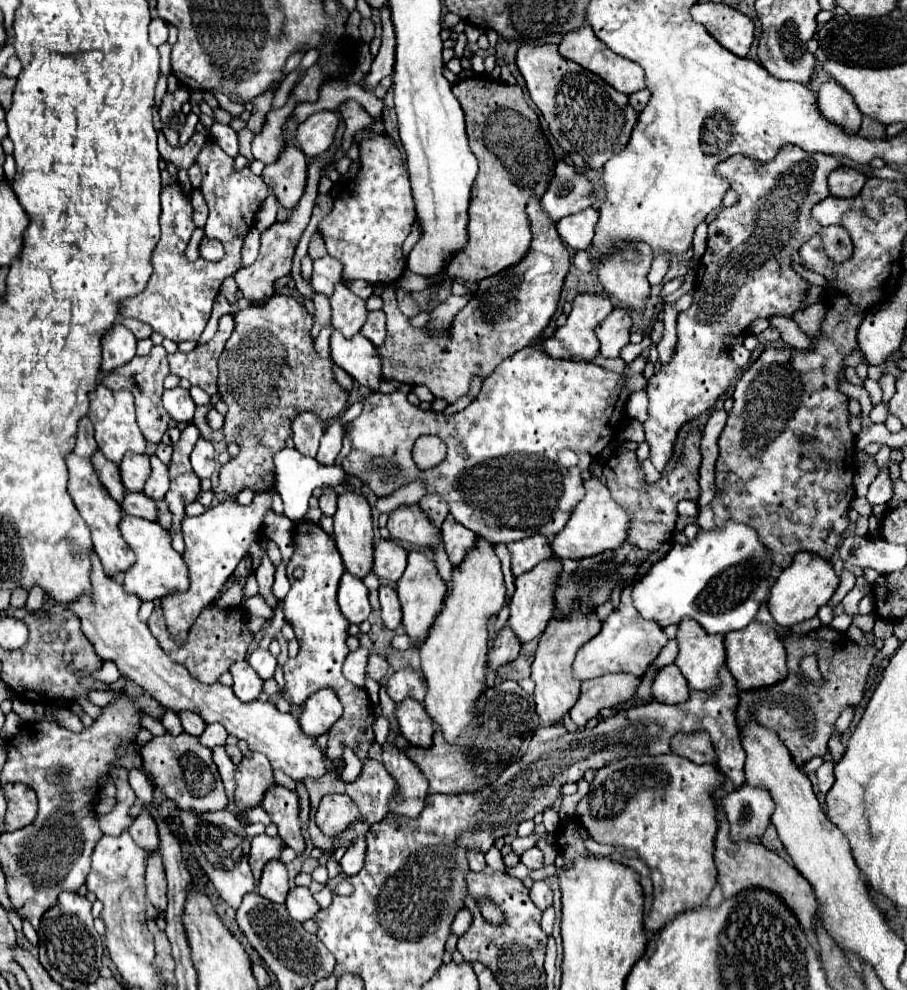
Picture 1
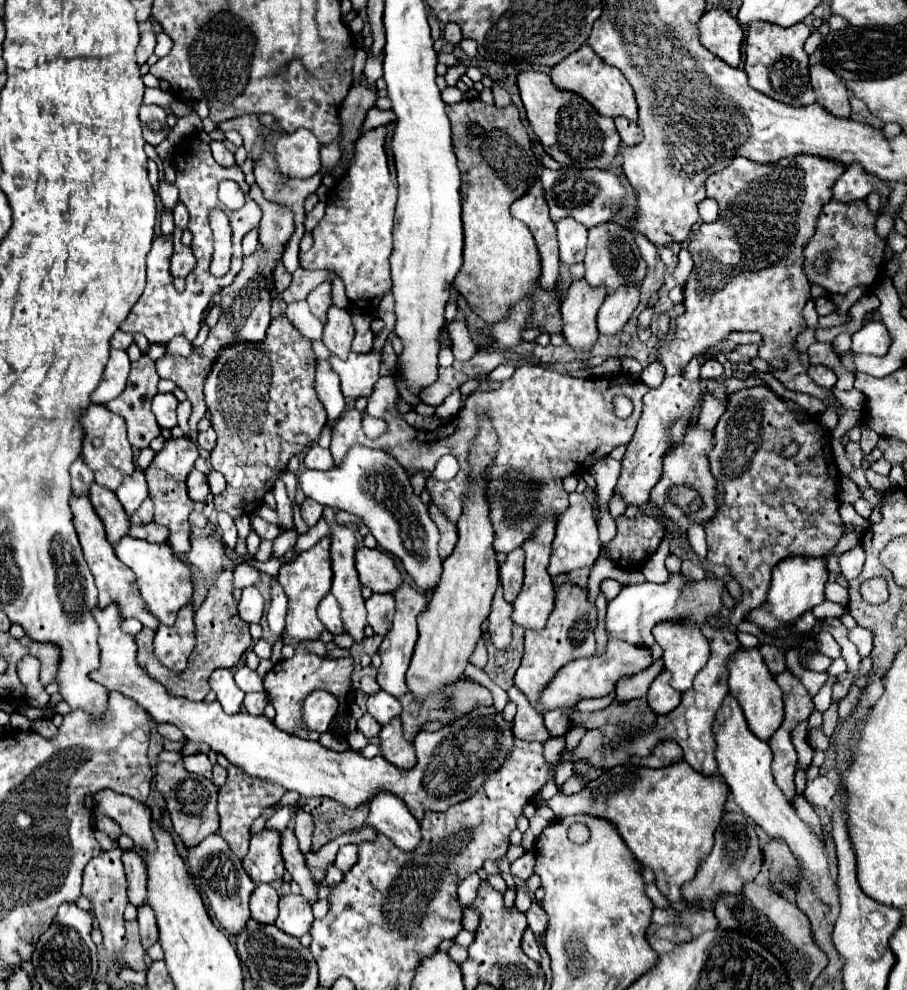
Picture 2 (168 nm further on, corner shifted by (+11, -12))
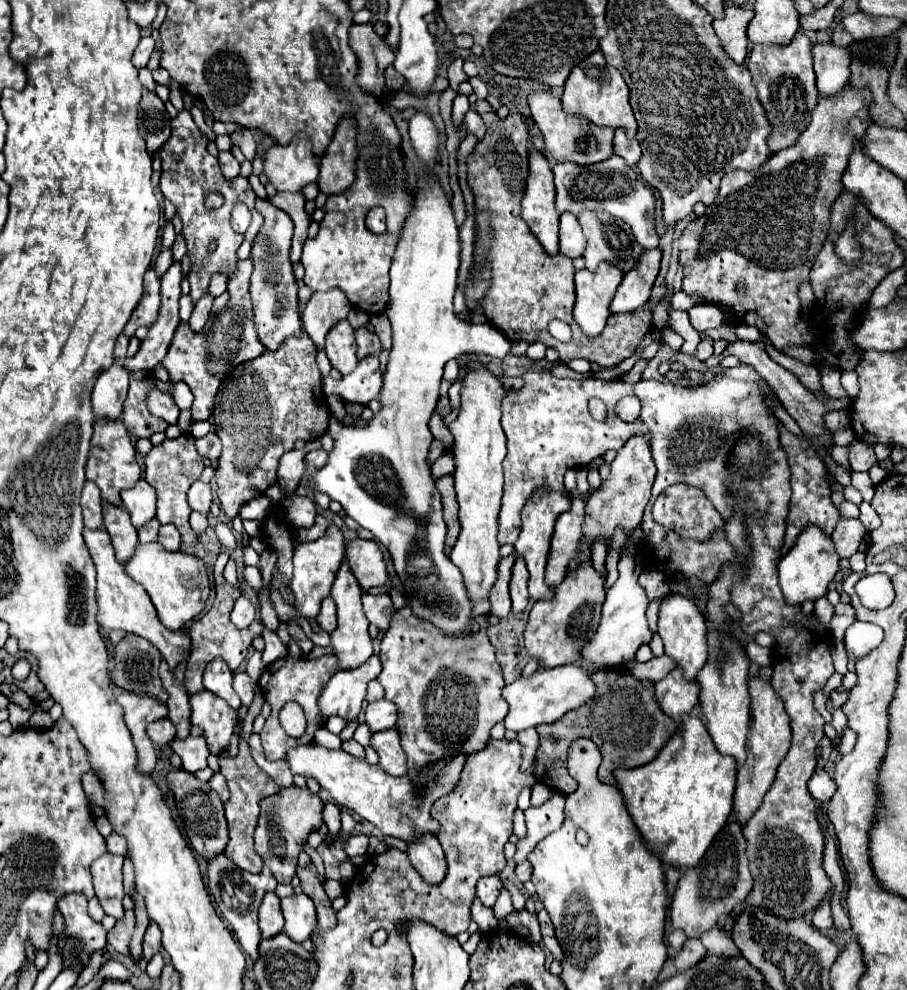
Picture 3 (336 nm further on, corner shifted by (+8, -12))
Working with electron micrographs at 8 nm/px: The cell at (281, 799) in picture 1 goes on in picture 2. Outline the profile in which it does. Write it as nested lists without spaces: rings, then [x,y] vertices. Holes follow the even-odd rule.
[[[285,828],[281,832],[281,856],[285,860],[285,868],[289,870],[289,874],[293,876],[293,880],[299,884],[301,894],[313,904],[317,900],[317,890],[315,890],[315,882],[311,880],[309,868],[305,864],[305,856],[299,850],[299,842],[293,830]]]

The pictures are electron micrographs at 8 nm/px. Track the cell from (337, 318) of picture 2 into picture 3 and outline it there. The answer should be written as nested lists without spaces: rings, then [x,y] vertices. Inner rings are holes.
[[[348,320],[338,322],[338,326],[334,326],[334,330],[330,330],[330,334],[326,336],[326,356],[332,362],[332,366],[342,374],[350,374],[356,364],[352,362],[352,346],[356,348],[356,340],[354,340],[354,330],[348,324]]]

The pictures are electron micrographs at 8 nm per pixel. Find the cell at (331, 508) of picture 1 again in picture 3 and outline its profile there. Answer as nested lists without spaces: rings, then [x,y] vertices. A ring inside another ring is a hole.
[[[292,494],[284,502],[284,512],[294,528],[310,528],[314,524],[314,516],[318,514],[318,506],[308,496]]]

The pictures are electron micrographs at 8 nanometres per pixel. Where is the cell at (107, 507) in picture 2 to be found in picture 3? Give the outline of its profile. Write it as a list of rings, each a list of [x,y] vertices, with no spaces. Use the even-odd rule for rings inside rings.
[[[102,502],[102,508],[104,508],[104,528],[112,538],[116,560],[120,564],[126,564],[138,546],[138,530],[132,526],[126,508],[110,506],[108,502]]]

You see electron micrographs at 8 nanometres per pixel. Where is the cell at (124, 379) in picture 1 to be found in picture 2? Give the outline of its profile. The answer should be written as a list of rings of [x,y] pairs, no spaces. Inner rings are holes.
[[[143,354],[137,362],[131,364],[131,374],[129,374],[129,380],[127,380],[127,388],[115,400],[107,402],[107,408],[111,412],[123,416],[123,420],[127,424],[129,442],[137,450],[147,448],[149,442],[161,434],[161,428],[159,428],[159,424],[157,424],[157,420],[151,412],[151,400],[157,394],[157,382],[159,382],[159,376],[157,376],[157,370],[155,370],[155,362],[147,354]]]

